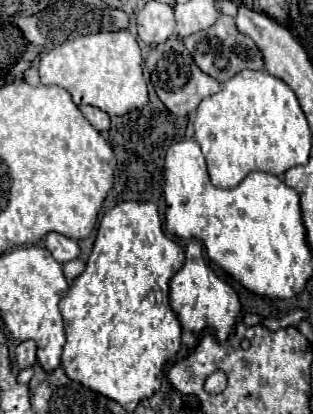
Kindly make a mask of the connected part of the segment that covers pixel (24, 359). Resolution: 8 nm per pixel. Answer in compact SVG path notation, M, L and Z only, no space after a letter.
M26 340L16 348L16 364L18 368L30 368L36 362L36 342Z

